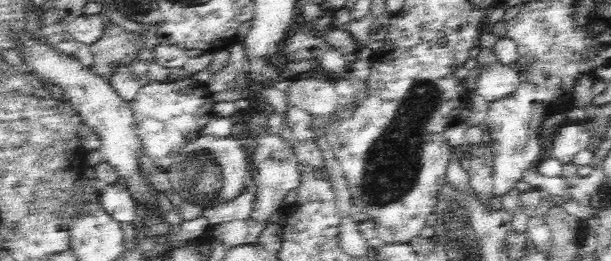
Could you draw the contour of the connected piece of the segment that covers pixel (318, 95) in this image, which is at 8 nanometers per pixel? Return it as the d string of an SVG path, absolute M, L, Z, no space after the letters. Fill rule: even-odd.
M293 79L286 91L288 104L295 104L312 116L329 115L337 109L337 92L333 82L322 79Z

